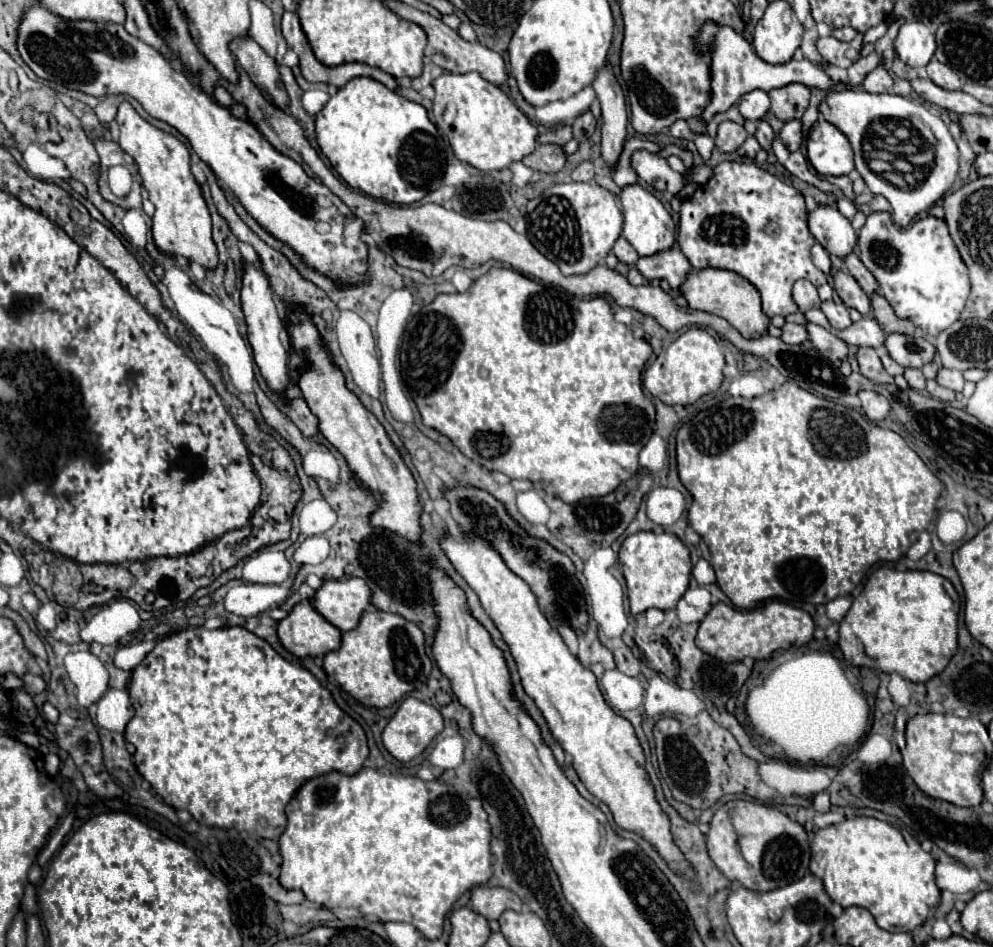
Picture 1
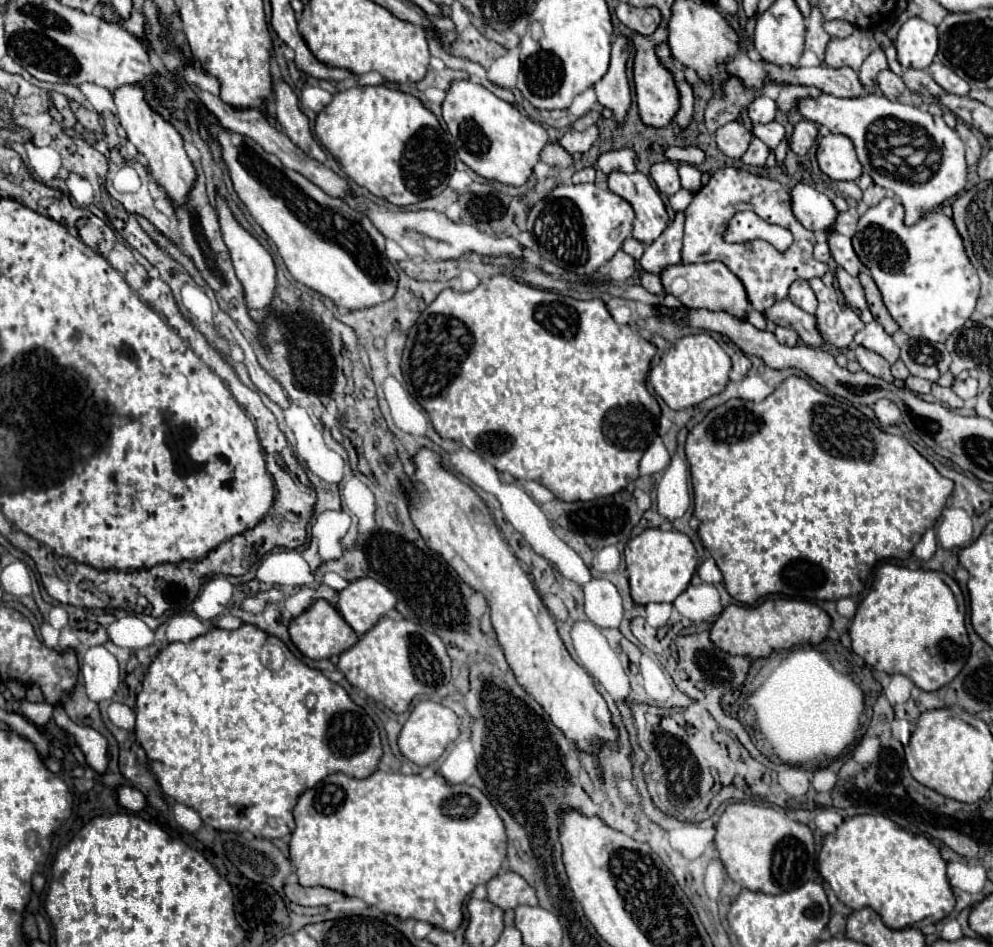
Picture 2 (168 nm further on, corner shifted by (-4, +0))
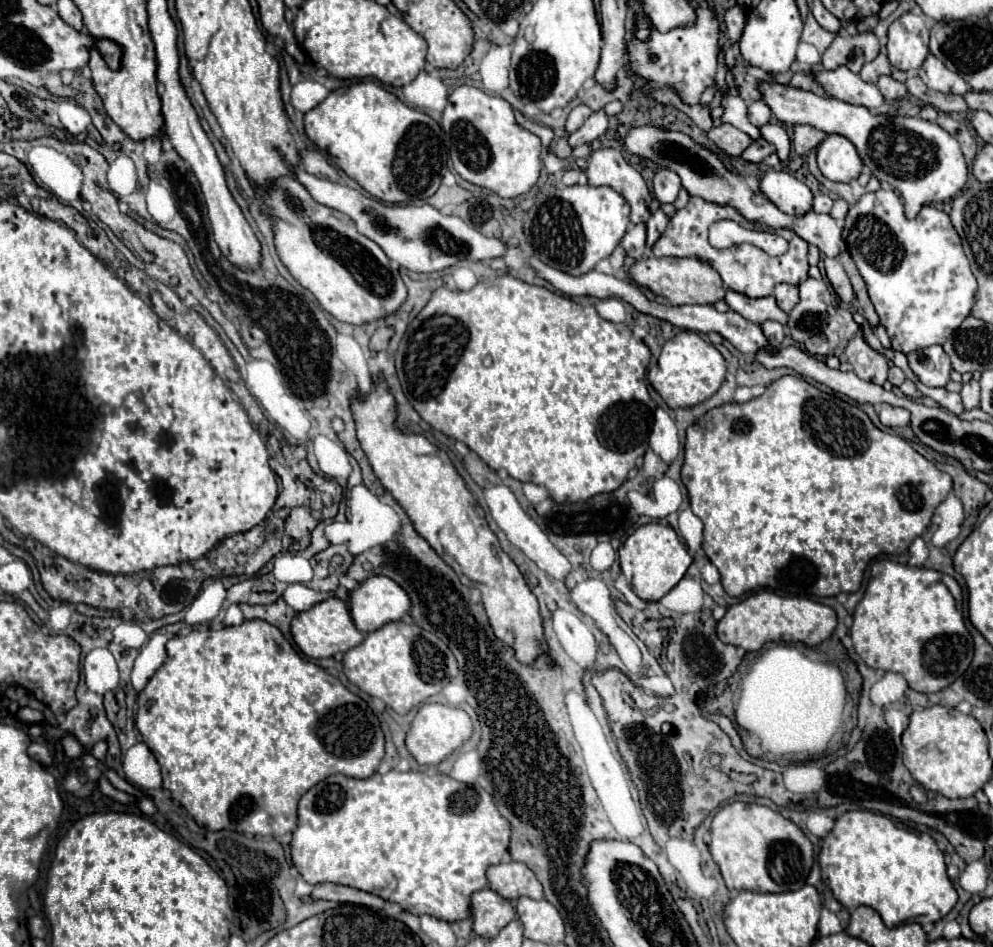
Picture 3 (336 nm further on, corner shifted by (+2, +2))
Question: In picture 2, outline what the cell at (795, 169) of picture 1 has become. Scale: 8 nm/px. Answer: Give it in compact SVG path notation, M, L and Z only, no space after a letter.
M778 122L768 124L752 124L754 138L760 138L764 144L768 144L772 150L778 146L778 142L784 138L784 126Z

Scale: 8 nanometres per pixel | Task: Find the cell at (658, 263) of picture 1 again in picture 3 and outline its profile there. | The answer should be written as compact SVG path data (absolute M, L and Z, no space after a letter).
M656 210L656 212L652 214L652 218L650 218L650 222L646 224L646 228L648 228L646 246L648 246L648 248L652 248L652 246L658 242L658 238L664 234L666 226L668 226L668 216L666 216L662 210Z

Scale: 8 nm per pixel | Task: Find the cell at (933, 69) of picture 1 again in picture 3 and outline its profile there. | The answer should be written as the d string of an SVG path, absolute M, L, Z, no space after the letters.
M928 54L924 64L918 68L918 76L922 78L922 82L926 82L926 86L930 86L930 90L950 94L966 94L970 90L956 72L946 70L946 66L942 66L942 62L938 62L938 58L934 58L932 54Z

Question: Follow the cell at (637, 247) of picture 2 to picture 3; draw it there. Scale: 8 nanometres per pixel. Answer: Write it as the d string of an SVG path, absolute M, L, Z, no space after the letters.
M634 224L626 230L620 246L626 250L626 254L634 260L640 260L648 254L648 248L646 248L646 226L642 224Z

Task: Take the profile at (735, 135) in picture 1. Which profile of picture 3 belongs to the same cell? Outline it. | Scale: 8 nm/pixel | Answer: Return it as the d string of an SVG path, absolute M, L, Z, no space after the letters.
M720 124L716 128L708 130L708 138L720 148L724 150L728 156L740 156L750 144L750 136L740 132L738 128L730 126L730 124Z

